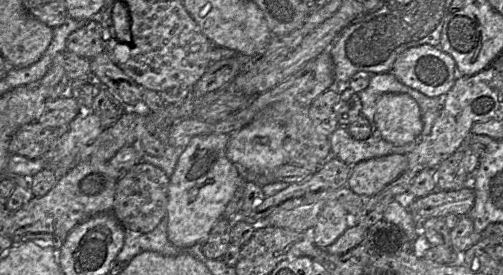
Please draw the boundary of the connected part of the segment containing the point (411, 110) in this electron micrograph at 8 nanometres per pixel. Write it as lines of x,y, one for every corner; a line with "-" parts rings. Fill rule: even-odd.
386,93
376,104
375,123
380,136
401,146
414,141
423,130
421,110
405,93

